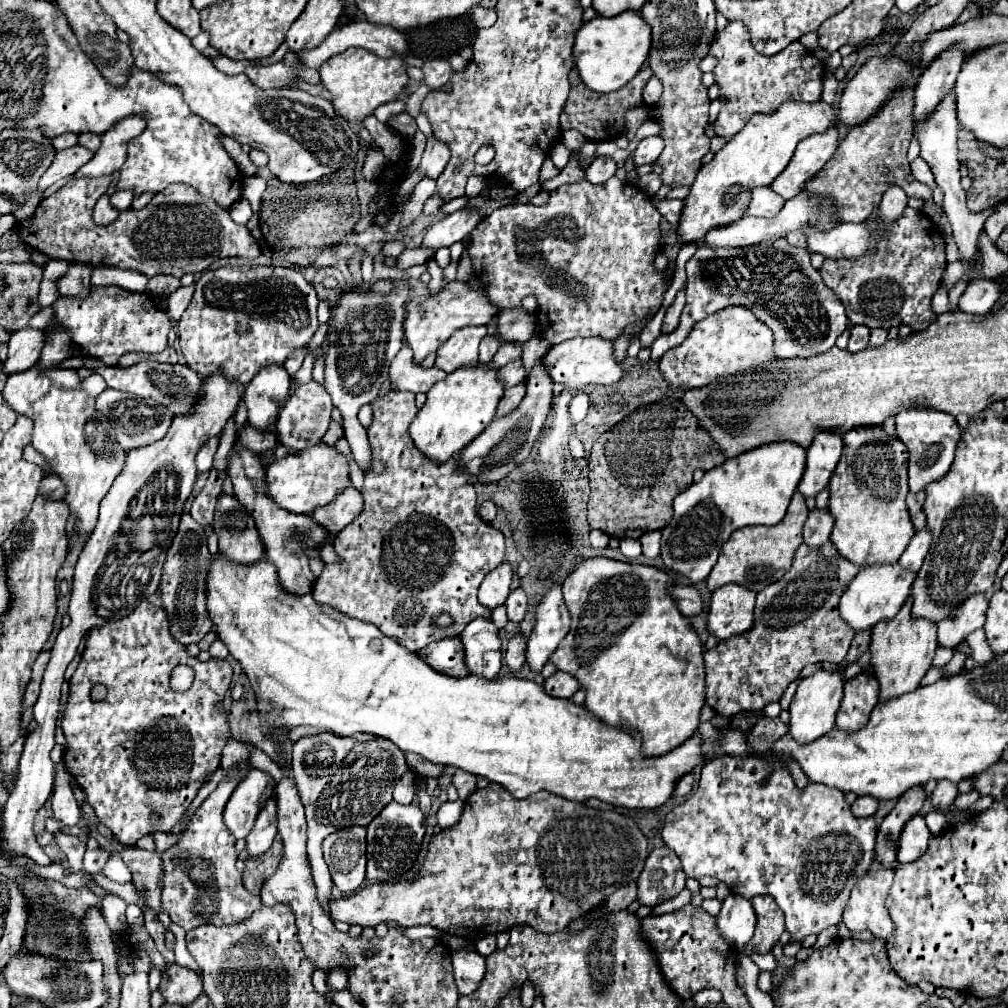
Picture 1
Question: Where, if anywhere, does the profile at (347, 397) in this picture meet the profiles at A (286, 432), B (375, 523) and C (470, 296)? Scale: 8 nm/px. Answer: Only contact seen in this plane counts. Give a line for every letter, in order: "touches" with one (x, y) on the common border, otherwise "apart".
A: touches (328, 394)
B: touches (370, 448)
C: touches (403, 321)

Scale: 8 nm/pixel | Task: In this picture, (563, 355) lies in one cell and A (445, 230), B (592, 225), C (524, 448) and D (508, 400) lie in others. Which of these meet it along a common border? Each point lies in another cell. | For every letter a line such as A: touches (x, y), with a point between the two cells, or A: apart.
A: apart
B: touches (583, 337)
C: touches (547, 372)
D: apart

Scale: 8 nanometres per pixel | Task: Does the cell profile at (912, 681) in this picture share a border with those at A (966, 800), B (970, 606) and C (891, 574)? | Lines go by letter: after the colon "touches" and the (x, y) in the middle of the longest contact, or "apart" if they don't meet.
A: apart
B: touches (936, 635)
C: touches (891, 618)

